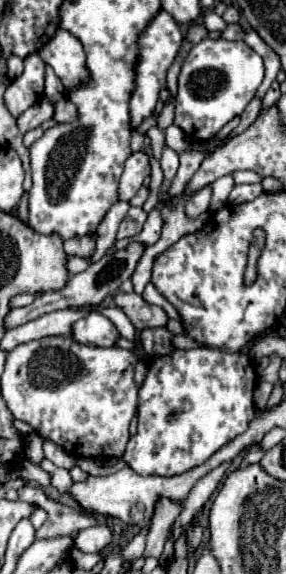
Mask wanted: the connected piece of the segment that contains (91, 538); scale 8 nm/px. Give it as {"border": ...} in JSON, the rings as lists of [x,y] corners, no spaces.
{"border":[[[96,525],[80,531],[74,539],[74,545],[84,553],[102,553],[114,543],[114,535],[106,525]]]}

